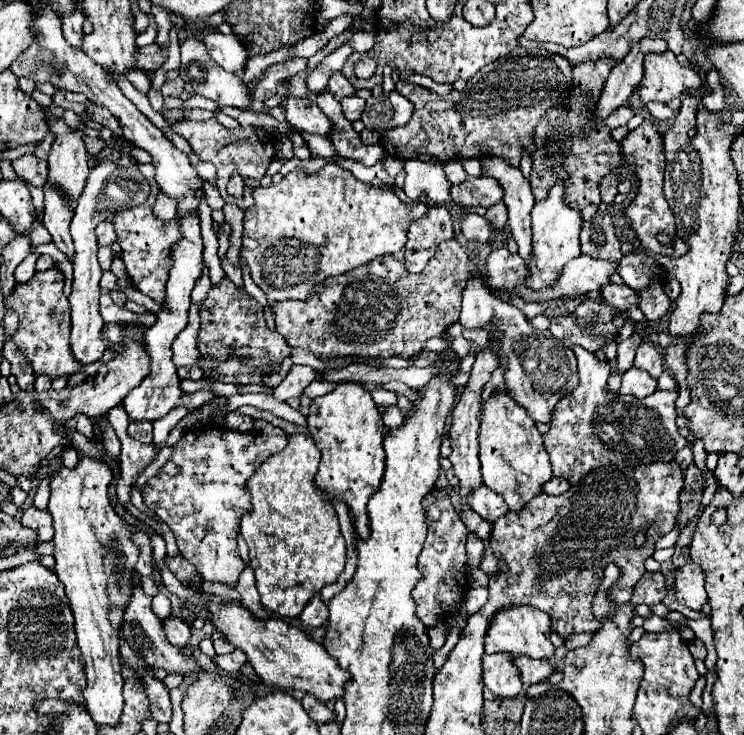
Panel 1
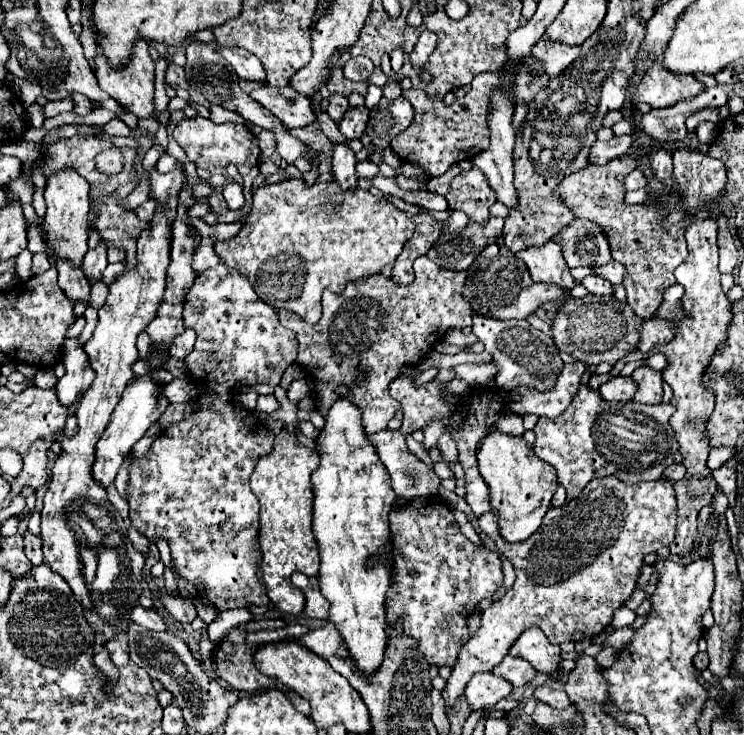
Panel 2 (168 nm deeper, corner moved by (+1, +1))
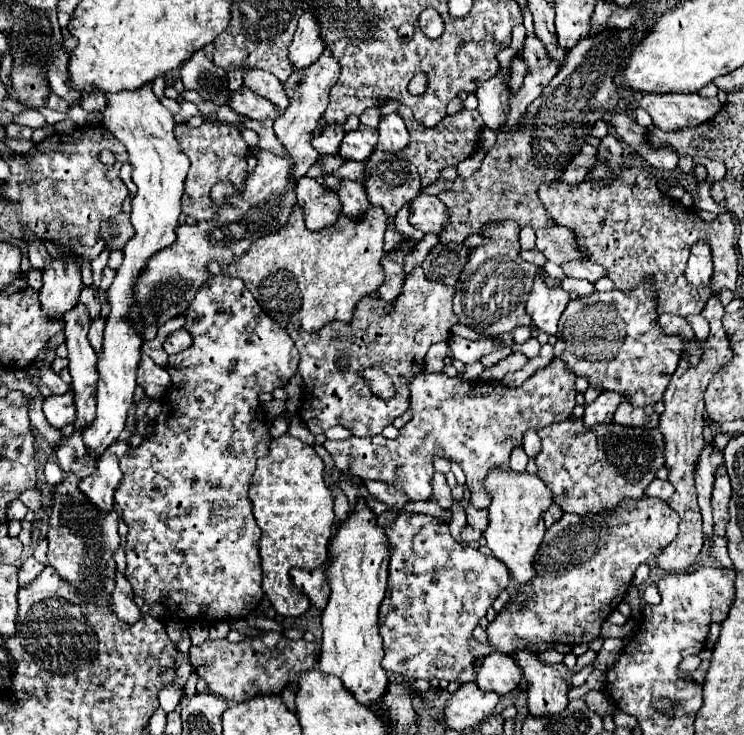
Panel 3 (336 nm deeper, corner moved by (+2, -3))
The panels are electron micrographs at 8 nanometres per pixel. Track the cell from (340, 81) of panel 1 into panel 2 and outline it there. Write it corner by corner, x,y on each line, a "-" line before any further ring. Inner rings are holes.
331,96
327,114
331,116
333,122
339,122
339,118
343,118
343,114
345,114
347,110
349,110
349,104
347,104
347,98
345,98
345,96

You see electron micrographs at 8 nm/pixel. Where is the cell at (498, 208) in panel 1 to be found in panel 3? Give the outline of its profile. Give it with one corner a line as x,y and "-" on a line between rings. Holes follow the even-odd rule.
438,242
422,262
422,268
430,280
454,286
466,266
472,248
458,242

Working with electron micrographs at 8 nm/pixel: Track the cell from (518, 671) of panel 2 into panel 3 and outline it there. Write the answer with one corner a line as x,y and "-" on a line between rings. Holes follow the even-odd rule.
500,652
488,654
482,660
476,676
476,684
482,690
492,690
498,692
500,696
516,690
520,686
520,680
522,680
522,670
516,664
516,660
510,654
502,656

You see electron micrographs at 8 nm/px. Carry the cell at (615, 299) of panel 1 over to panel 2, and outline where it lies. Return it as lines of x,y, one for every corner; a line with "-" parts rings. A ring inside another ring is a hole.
593,274
585,276
579,284
585,286
585,288
589,290
589,294
597,294
597,296
613,294
613,286
611,286
607,280
603,280
603,278
599,278
599,276
593,276

